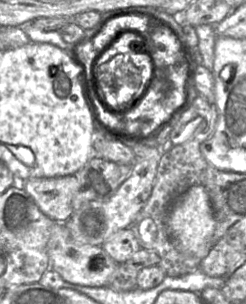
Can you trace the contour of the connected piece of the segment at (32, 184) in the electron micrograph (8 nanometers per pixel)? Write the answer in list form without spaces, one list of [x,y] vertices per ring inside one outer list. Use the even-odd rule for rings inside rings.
[[[75,175],[31,178],[19,183],[48,218],[66,222],[72,215],[72,202],[79,188]]]

